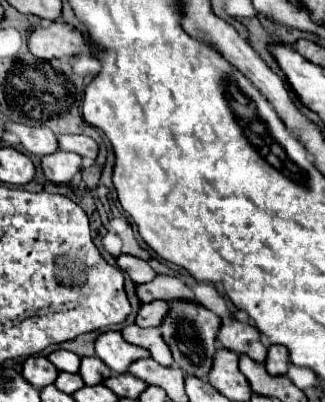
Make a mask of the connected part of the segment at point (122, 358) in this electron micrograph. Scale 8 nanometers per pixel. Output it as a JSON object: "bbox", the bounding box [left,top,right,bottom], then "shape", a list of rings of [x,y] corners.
{"bbox":[95,332,151,374],"shape":[[[121,332],[101,334],[95,342],[95,352],[115,374],[125,374],[129,370],[131,362],[151,356],[145,348],[125,342]]]}

